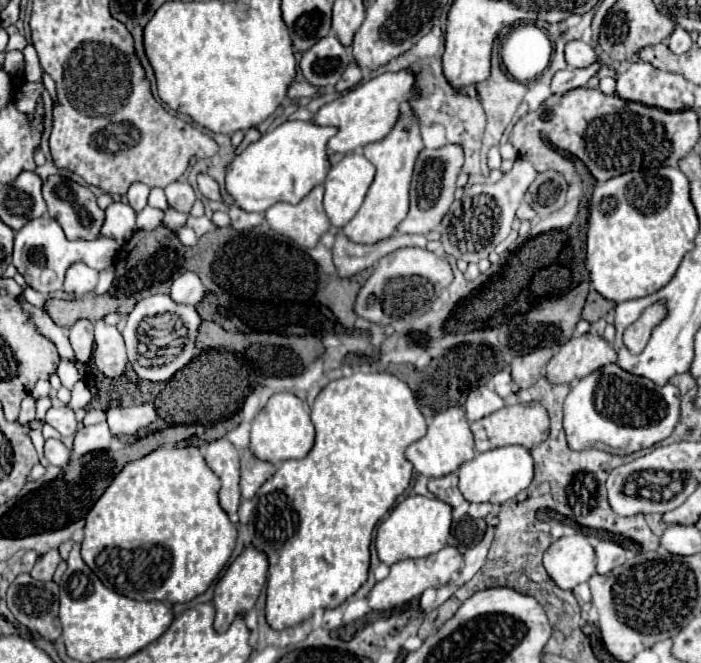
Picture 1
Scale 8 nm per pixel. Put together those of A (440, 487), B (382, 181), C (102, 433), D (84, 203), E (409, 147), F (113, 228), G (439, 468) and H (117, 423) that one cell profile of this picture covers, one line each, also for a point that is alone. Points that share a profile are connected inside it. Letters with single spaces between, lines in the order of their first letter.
A
B E
C
D
F
G
H

